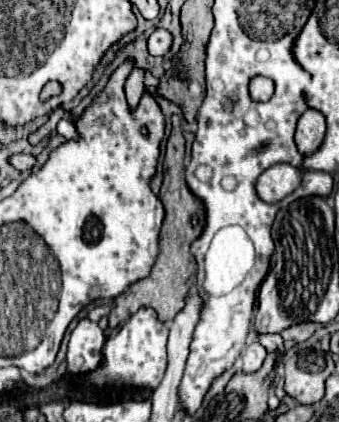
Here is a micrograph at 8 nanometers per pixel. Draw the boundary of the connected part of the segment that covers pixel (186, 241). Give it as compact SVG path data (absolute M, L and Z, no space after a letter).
M176 114L172 116L172 132L166 144L163 166L163 182L158 195L165 210L160 230L160 254L152 272L146 278L134 282L126 292L114 298L114 306L110 312L110 328L122 326L142 306L154 308L160 322L172 320L182 310L184 296L196 282L196 260L190 252L190 244L202 236L202 230L206 226L206 208L202 206L202 200L190 192L184 180L184 136L180 128L180 118Z

